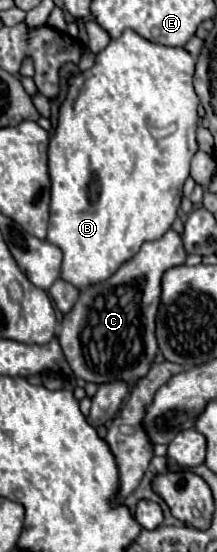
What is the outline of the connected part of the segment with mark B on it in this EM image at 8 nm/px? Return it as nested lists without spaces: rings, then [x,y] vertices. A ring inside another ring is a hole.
[[[125,30],[121,38],[103,48],[95,66],[69,76],[67,96],[59,106],[57,126],[49,138],[51,220],[47,240],[63,250],[61,278],[77,288],[107,280],[125,260],[133,258],[149,240],[159,240],[175,222],[183,184],[197,144],[199,98],[193,88],[195,58],[183,48],[169,48]],[[173,124],[173,134],[157,134],[157,128]]]

